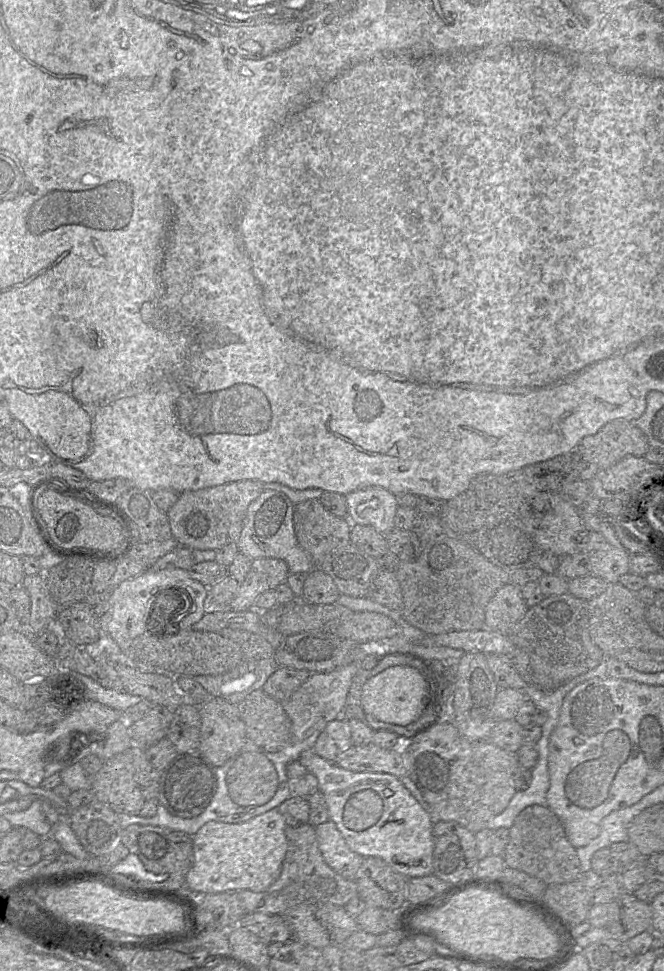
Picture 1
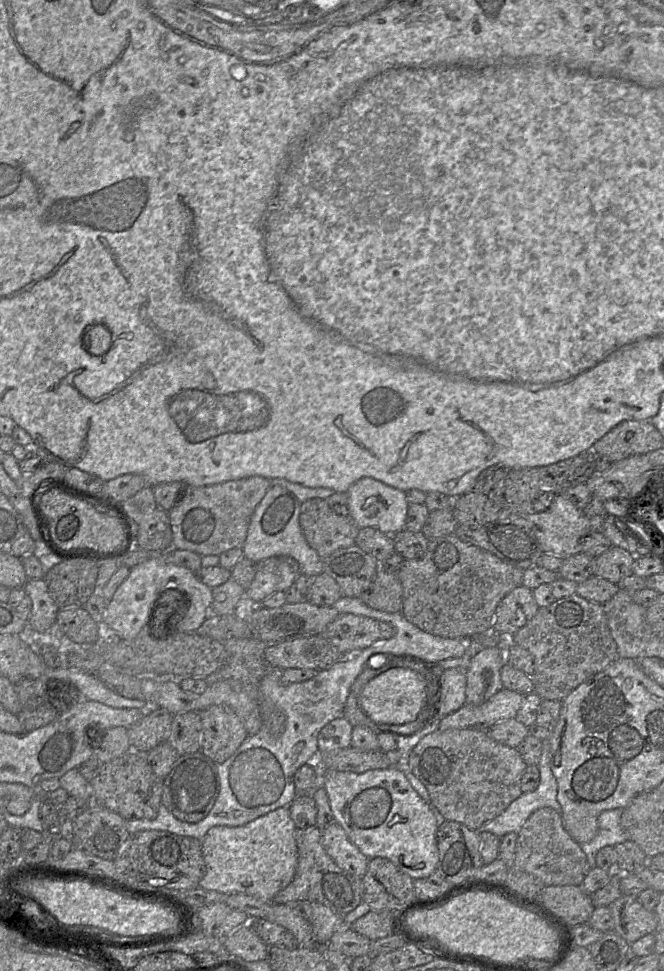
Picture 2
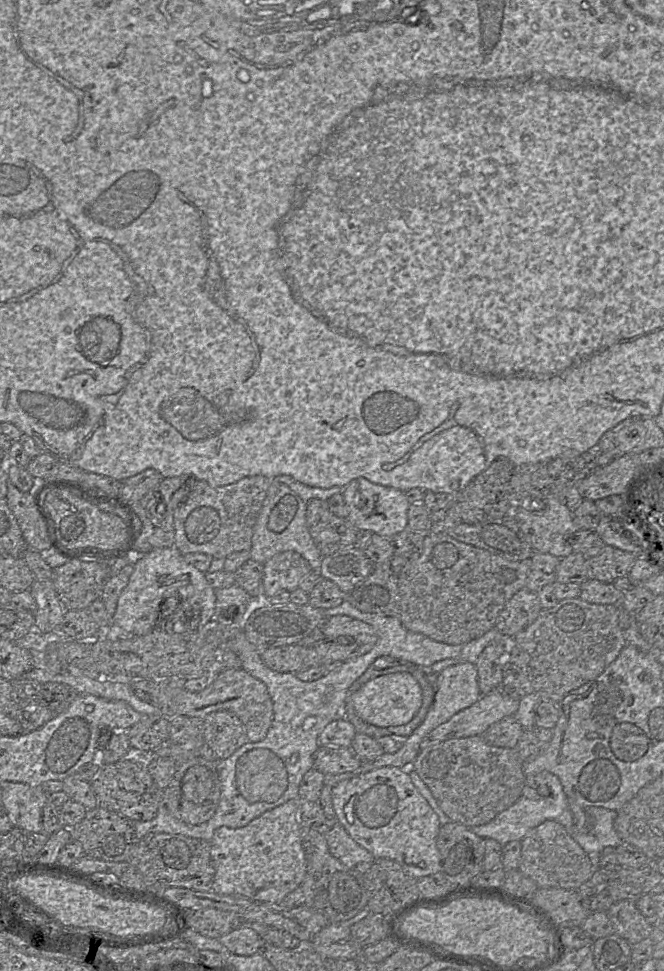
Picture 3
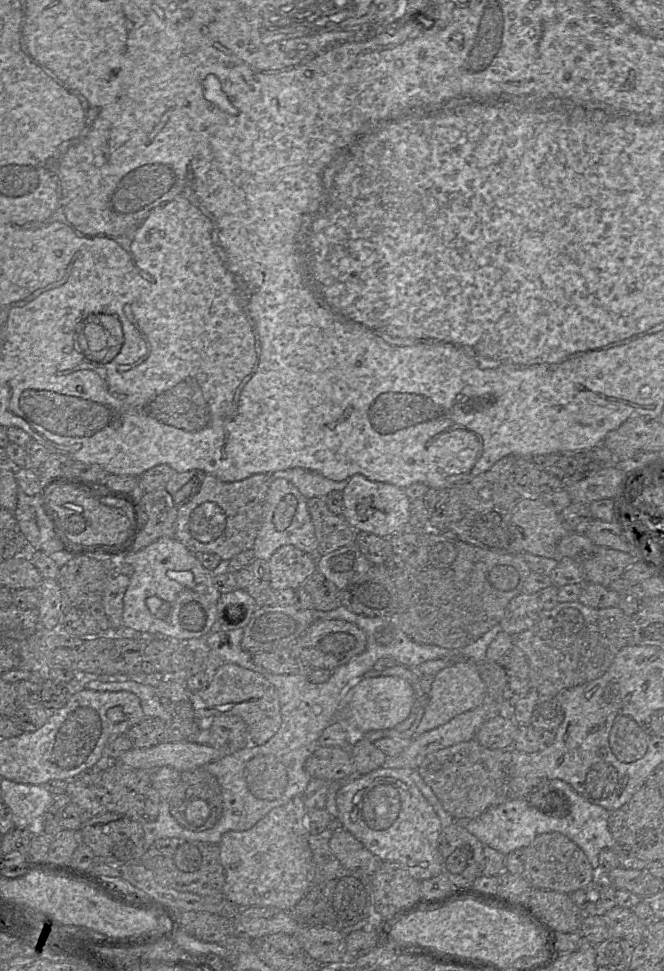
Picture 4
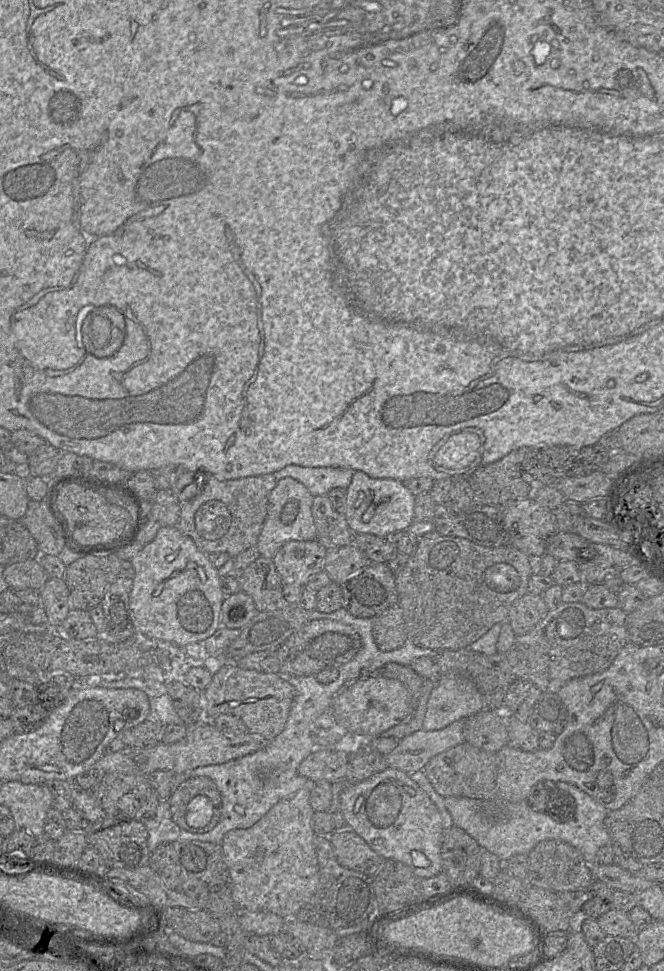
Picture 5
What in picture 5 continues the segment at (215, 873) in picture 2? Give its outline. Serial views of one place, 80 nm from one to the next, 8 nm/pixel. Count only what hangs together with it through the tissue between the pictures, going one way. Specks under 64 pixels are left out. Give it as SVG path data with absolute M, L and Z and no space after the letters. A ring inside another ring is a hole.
M312 783L274 805L250 828L231 830L224 835L220 845L231 878L232 899L238 908L272 912L285 919L294 919L315 893L319 882L319 867L312 826L315 811L310 804Z

